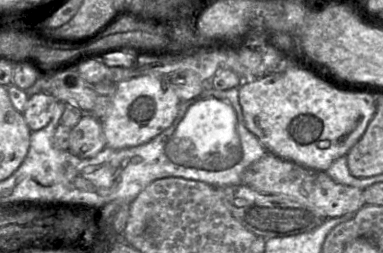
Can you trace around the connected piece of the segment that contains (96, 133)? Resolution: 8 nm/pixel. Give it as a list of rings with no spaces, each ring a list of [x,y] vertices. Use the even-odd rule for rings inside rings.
[[[83,114],[81,120],[71,129],[69,152],[81,159],[95,157],[106,148],[102,123],[90,114]]]

